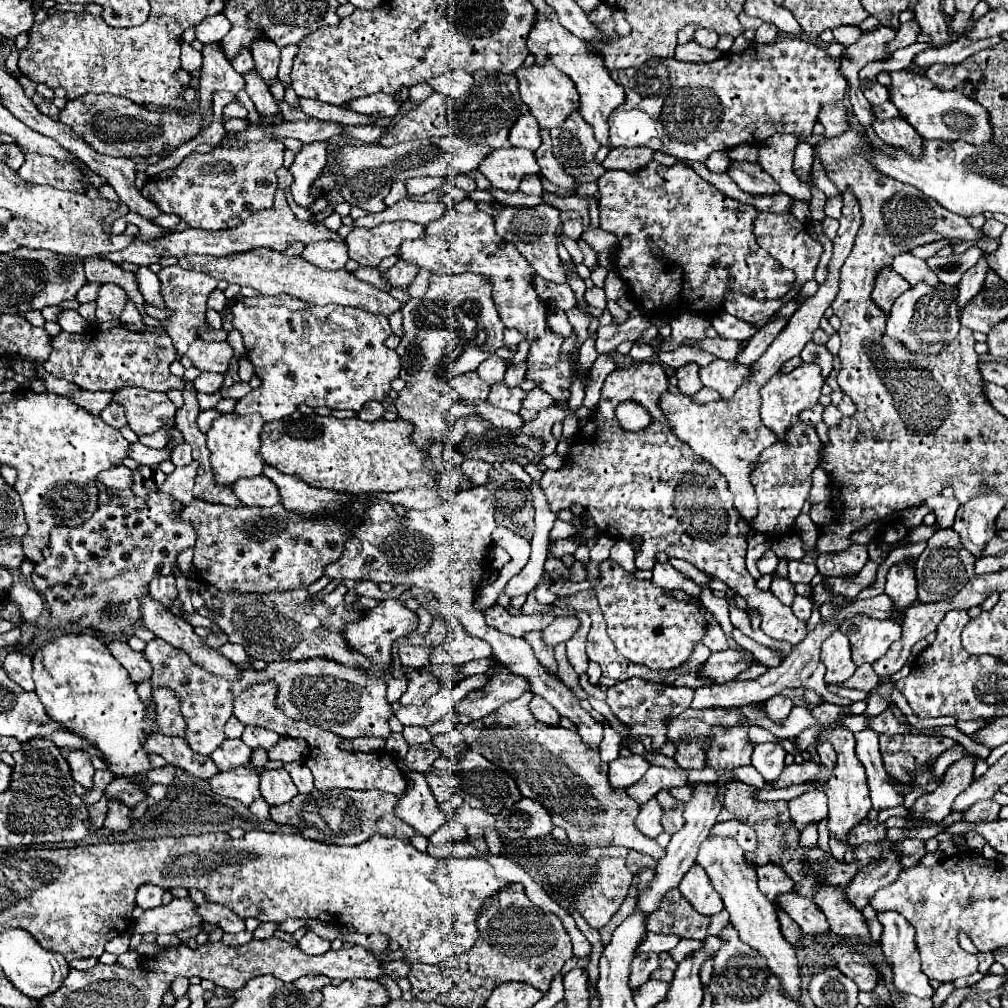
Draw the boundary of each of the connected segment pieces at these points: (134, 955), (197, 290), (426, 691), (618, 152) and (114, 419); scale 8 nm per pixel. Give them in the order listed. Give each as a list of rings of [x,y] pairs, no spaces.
[[[124,952],[124,954],[118,956],[118,962],[120,962],[124,968],[128,968],[128,970],[136,970],[138,964],[140,964],[140,958],[138,958],[138,956],[140,956],[138,952]]]
[[[166,266],[158,272],[158,278],[160,278],[160,294],[164,298],[164,304],[168,310],[172,310],[172,316],[166,318],[160,324],[160,328],[172,338],[178,356],[184,356],[190,342],[198,338],[200,330],[210,328],[210,324],[206,320],[206,300],[218,282],[208,274],[184,270],[182,266]]]
[[[426,668],[412,670],[408,674],[408,690],[400,698],[400,704],[422,706],[422,702],[426,702],[430,698],[430,694],[436,694],[438,690],[440,690],[438,680],[432,676],[430,670],[426,670]]]
[[[614,148],[604,158],[602,166],[606,170],[624,170],[624,172],[634,174],[636,170],[642,170],[644,166],[648,166],[648,162],[658,162],[658,164],[664,164],[664,166],[672,166],[678,160],[674,156],[654,152],[650,148]]]
[[[110,402],[110,404],[108,404],[104,410],[102,410],[100,418],[102,418],[106,424],[114,426],[114,428],[122,428],[122,426],[126,426],[124,408],[122,408],[120,404],[116,404],[116,402]]]

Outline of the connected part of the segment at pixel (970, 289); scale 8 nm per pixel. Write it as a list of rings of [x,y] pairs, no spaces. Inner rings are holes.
[[[980,258],[976,266],[972,266],[970,270],[964,272],[960,284],[958,284],[958,290],[960,290],[960,296],[958,296],[958,306],[964,308],[976,294],[978,290],[982,288],[984,284],[984,278],[986,278],[986,272],[990,270],[986,258]]]

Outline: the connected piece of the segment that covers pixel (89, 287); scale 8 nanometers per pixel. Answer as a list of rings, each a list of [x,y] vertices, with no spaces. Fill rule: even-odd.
[[[87,282],[77,293],[76,300],[80,303],[96,301],[101,284]]]

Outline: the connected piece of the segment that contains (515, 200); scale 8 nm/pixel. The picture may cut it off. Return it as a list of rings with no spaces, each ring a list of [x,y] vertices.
[[[490,190],[492,196],[496,196],[496,200],[510,204],[510,206],[538,206],[544,202],[542,196],[524,196],[522,192],[516,194],[504,194],[502,190]]]

